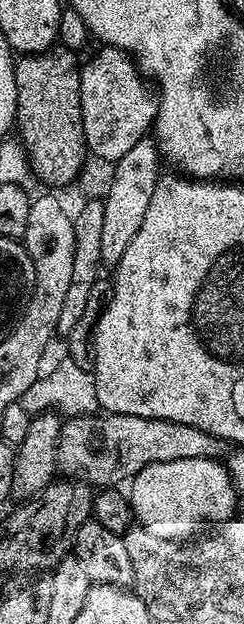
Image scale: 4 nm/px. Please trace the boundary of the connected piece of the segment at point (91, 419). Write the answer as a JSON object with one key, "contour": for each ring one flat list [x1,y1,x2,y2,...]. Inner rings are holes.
{"contour":[[126,414,112,415,113,446,104,446,105,426,97,416,70,417,61,427,62,439,59,443,59,466,66,470,68,477,86,484,109,488,132,479,141,467,150,462,166,462,175,458,217,458,224,455,227,443,224,438,191,428,191,424,179,424,158,418,140,418]]}

